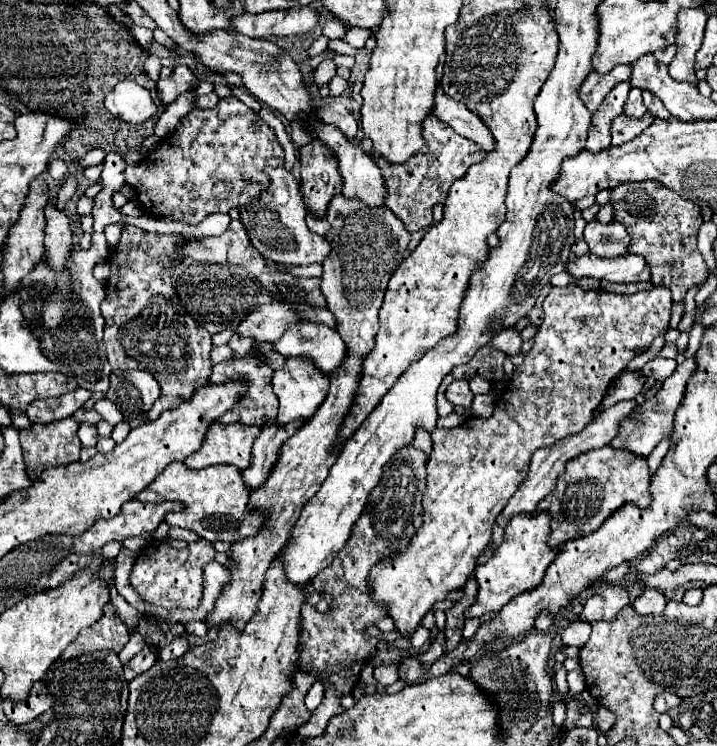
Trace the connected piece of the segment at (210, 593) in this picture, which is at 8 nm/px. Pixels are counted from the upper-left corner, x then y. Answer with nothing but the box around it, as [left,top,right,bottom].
[171,561,229,623]

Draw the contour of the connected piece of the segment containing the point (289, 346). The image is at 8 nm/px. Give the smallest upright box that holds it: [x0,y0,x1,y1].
[277,319,347,373]

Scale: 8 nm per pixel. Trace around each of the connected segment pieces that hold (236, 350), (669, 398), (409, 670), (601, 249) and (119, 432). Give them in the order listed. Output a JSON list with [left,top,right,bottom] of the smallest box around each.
[[209,335,277,425],[609,359,697,457],[399,659,425,683],[583,219,631,257],[111,420,131,444]]

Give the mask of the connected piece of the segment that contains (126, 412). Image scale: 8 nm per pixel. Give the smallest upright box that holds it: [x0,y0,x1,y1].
[105,371,159,423]

